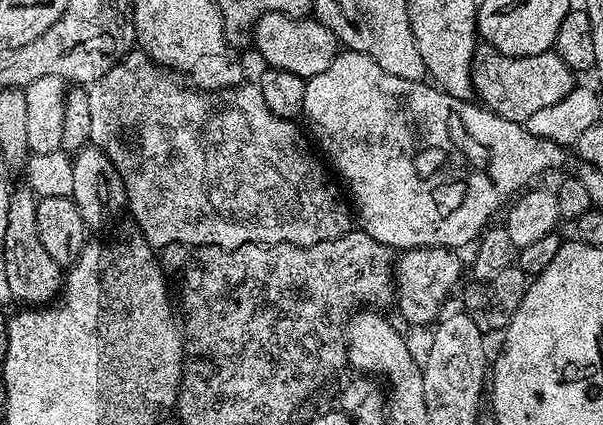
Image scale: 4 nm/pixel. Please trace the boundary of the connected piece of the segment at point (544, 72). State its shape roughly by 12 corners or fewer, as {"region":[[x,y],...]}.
{"region":[[554,51],[472,59],[479,100],[521,123],[565,99],[574,70]]}

